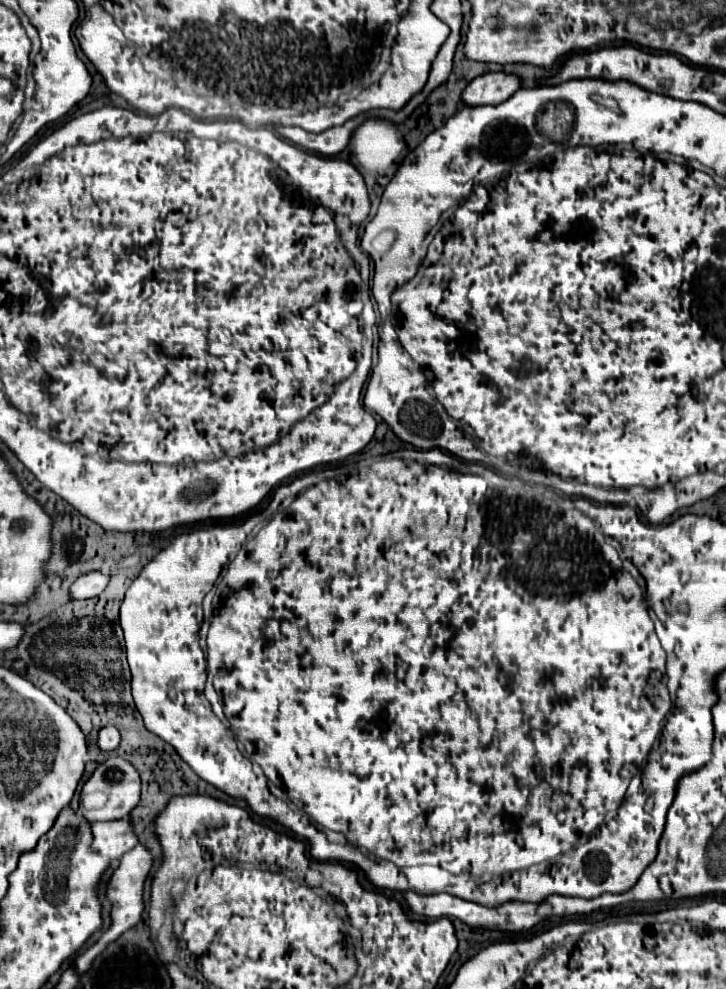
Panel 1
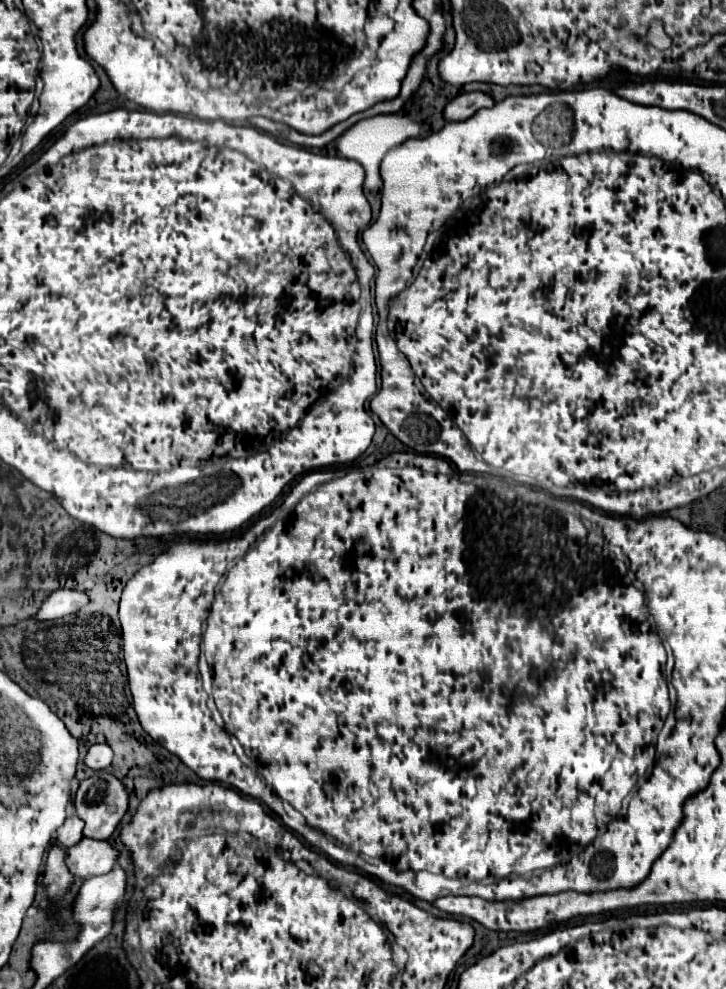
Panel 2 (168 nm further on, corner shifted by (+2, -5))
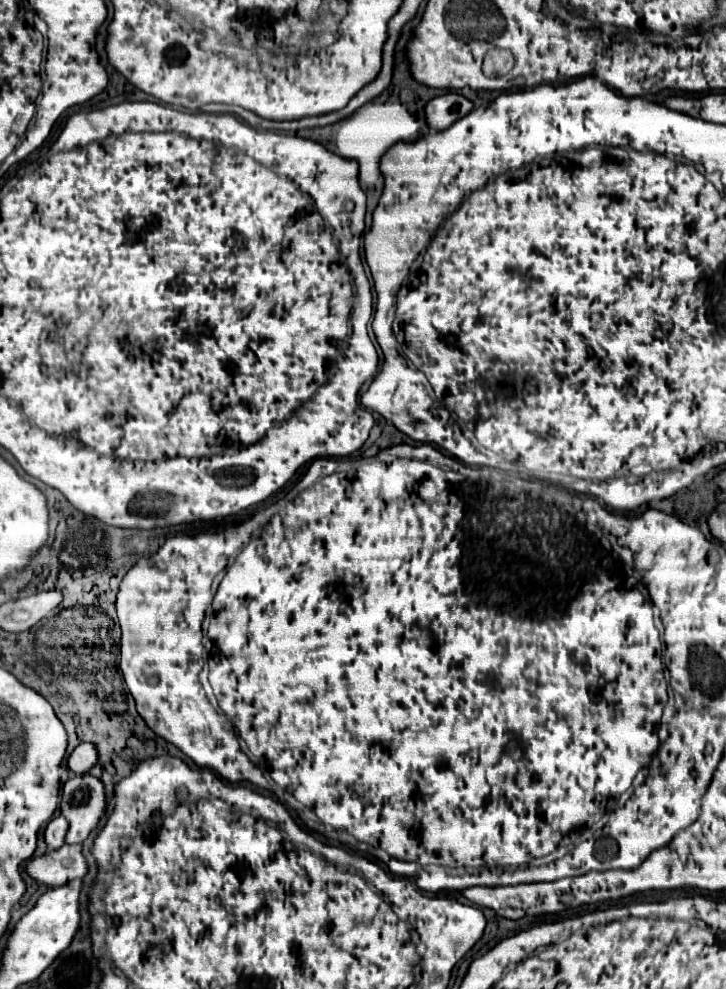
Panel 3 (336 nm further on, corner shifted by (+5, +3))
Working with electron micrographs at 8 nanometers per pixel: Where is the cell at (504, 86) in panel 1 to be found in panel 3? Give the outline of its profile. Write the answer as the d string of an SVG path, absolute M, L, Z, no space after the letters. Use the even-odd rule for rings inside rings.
M447 92L433 98L425 106L425 116L431 130L443 130L451 126L457 118L463 118L473 110L473 102L457 92Z

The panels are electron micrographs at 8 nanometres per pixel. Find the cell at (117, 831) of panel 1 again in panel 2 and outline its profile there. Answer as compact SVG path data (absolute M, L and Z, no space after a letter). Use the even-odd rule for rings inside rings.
M82 838L76 846L66 848L66 866L74 878L92 878L108 874L116 864L118 852L106 840Z

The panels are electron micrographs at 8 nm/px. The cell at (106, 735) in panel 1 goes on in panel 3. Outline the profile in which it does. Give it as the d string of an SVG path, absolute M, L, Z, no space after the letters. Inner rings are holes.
M83 742L83 744L79 744L79 746L71 752L67 764L69 764L69 768L71 768L75 774L85 774L85 772L89 772L89 770L95 766L97 758L99 758L99 756L97 756L95 744Z

